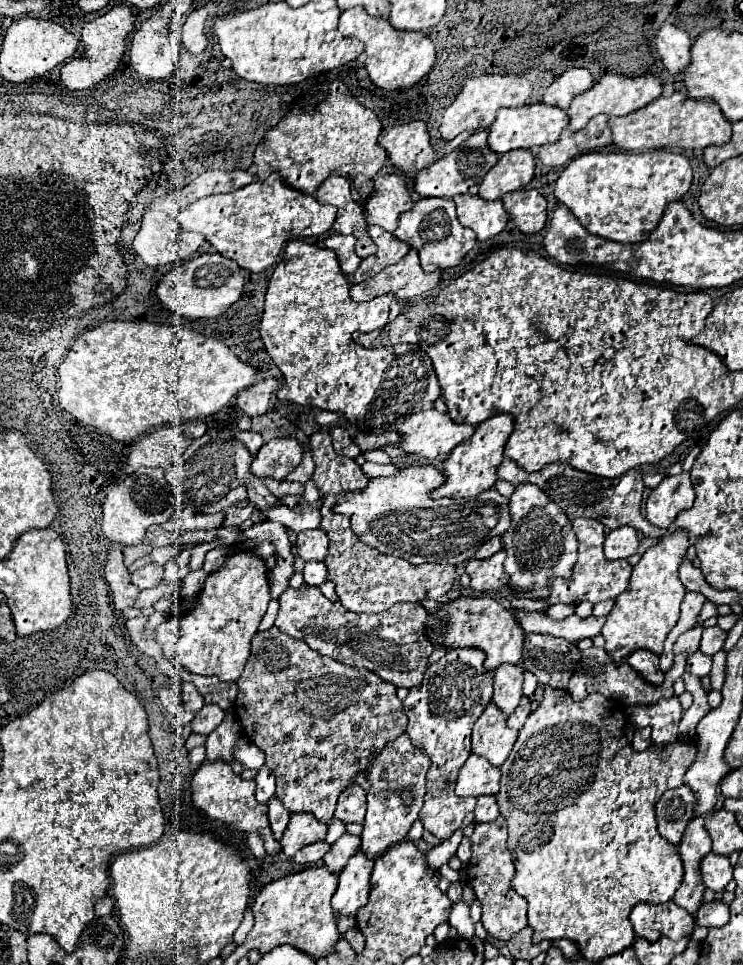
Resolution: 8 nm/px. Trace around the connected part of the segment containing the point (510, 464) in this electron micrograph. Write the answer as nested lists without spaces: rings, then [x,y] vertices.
[[[504,458],[502,464],[500,464],[500,468],[498,468],[498,478],[508,480],[514,486],[524,484],[524,482],[530,482],[530,484],[540,486],[546,492],[546,496],[552,502],[556,502],[566,512],[566,516],[570,520],[580,518],[580,516],[594,518],[594,520],[602,522],[606,528],[610,528],[610,530],[620,528],[620,526],[632,526],[636,530],[642,530],[644,536],[652,536],[652,538],[660,538],[660,536],[668,534],[668,530],[654,528],[646,518],[642,518],[642,514],[640,514],[640,500],[642,500],[642,492],[644,492],[642,474],[638,474],[634,470],[630,470],[630,474],[634,476],[634,488],[626,496],[616,498],[612,494],[612,488],[614,488],[614,482],[612,480],[602,478],[602,476],[594,476],[594,474],[588,474],[588,472],[582,472],[582,470],[576,470],[570,464],[558,464],[558,462],[554,462],[554,464],[546,464],[538,472],[526,472],[514,460]]]

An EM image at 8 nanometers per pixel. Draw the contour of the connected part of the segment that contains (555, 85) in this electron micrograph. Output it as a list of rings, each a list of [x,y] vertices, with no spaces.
[[[568,68],[560,78],[556,78],[548,86],[542,102],[558,106],[562,110],[568,110],[570,102],[578,94],[590,90],[592,86],[594,86],[594,78],[592,78],[592,74],[586,68]]]

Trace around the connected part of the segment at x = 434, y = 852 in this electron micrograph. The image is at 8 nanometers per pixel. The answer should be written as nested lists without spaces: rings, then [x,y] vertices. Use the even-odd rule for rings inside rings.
[[[458,828],[448,840],[444,840],[442,844],[434,846],[432,850],[428,850],[428,852],[426,852],[428,864],[430,864],[432,868],[440,868],[440,866],[448,864],[448,860],[456,854],[456,848],[458,848],[462,836],[464,836],[464,834],[462,834],[462,828]]]

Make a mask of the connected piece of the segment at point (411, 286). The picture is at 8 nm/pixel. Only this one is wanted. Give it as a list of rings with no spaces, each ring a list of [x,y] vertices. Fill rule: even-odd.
[[[410,248],[410,252],[400,262],[386,266],[382,272],[378,272],[376,276],[368,278],[362,284],[352,284],[350,296],[356,302],[364,302],[382,296],[386,292],[392,292],[402,300],[412,300],[432,290],[438,284],[438,280],[440,270],[424,272],[418,262],[418,252]]]

